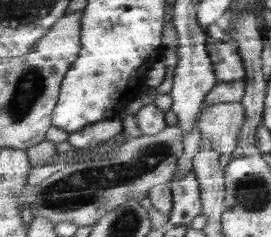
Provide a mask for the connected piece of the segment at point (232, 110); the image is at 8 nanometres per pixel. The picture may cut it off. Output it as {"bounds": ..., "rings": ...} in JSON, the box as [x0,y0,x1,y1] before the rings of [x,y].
{"bounds":[196,103,246,154],"rings":[[[219,103],[207,106],[198,115],[196,129],[201,130],[206,141],[219,154],[233,154],[246,122],[244,103]]]}

